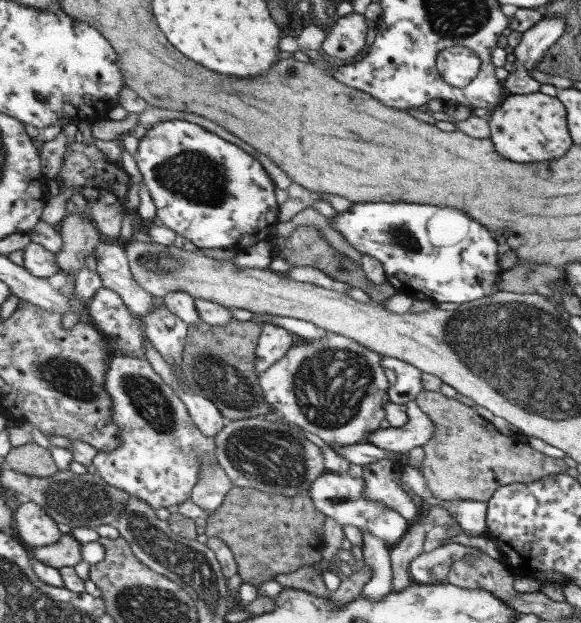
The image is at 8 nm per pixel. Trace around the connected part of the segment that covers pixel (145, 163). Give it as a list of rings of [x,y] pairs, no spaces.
[[[175,119],[145,128],[140,134],[140,147],[134,158],[144,182],[151,190],[161,224],[190,240],[199,250],[217,248],[240,251],[261,241],[274,240],[278,235],[280,205],[276,196],[277,186],[257,157],[237,144],[223,140],[199,124]]]

